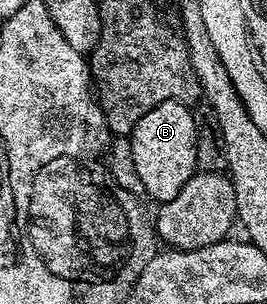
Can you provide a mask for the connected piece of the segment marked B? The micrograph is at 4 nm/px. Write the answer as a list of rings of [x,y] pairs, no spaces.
[[[166,100],[153,106],[149,114],[139,119],[137,126],[129,133],[129,139],[141,186],[145,186],[147,196],[156,202],[175,198],[197,171],[197,130],[193,126],[193,114],[188,105]]]

